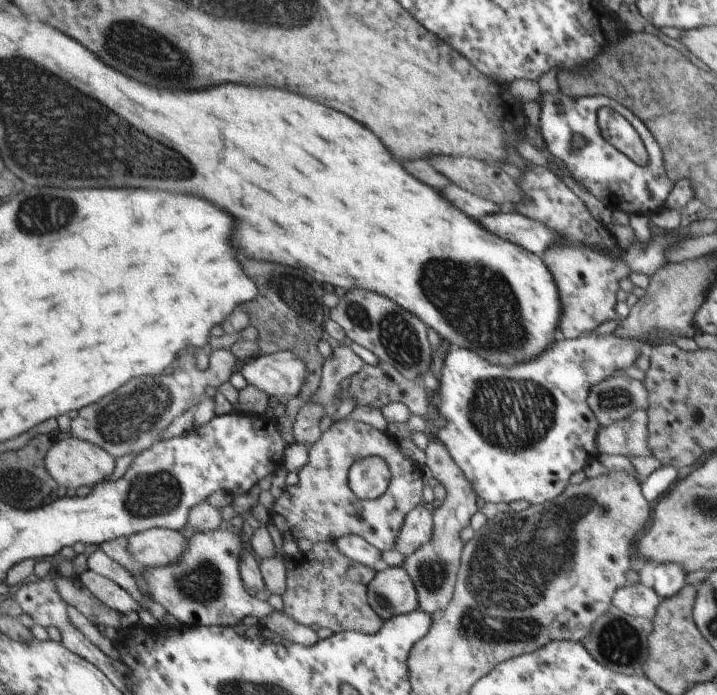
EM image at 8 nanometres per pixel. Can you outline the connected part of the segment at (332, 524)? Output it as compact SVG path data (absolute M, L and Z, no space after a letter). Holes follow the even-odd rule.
M349 419L334 422L330 426L330 430L321 434L320 440L310 446L308 464L296 471L298 482L286 486L280 498L272 506L270 517L275 519L276 526L285 536L284 539L297 542L301 538L306 538L312 543L334 543L344 536L360 536L377 549L381 549L382 552L394 550L397 547L398 535L401 534L409 513L420 504L427 506L424 501L426 500L426 472L430 472L430 468L427 468L426 464L418 466L418 464L410 462L402 454L400 446L396 444L394 438L398 438L398 436L394 436L389 431L380 432L380 430L362 422ZM371 456L378 456L385 460L389 465L392 478L388 490L378 499L361 500L349 485L349 472L353 465L358 463L358 460Z

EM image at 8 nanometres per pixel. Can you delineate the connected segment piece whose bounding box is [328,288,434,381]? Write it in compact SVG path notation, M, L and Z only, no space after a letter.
M360 288L346 292L339 299L338 305L328 310L328 318L340 324L352 342L372 352L381 362L392 364L410 381L419 381L422 374L432 368L434 358L428 344L428 328L420 318L400 308L390 298Z

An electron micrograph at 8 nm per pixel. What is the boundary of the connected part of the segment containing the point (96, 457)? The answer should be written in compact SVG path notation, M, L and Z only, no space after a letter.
M72 436L62 440L57 439L55 446L50 450L47 464L54 478L66 489L77 489L82 486L96 488L102 480L110 478L116 472L116 460L113 454L98 444Z

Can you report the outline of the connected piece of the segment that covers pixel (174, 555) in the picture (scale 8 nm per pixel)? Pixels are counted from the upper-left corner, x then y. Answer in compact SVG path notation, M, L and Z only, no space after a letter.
M156 528L128 539L132 558L144 566L172 566L184 558L188 548L186 536L180 530Z

